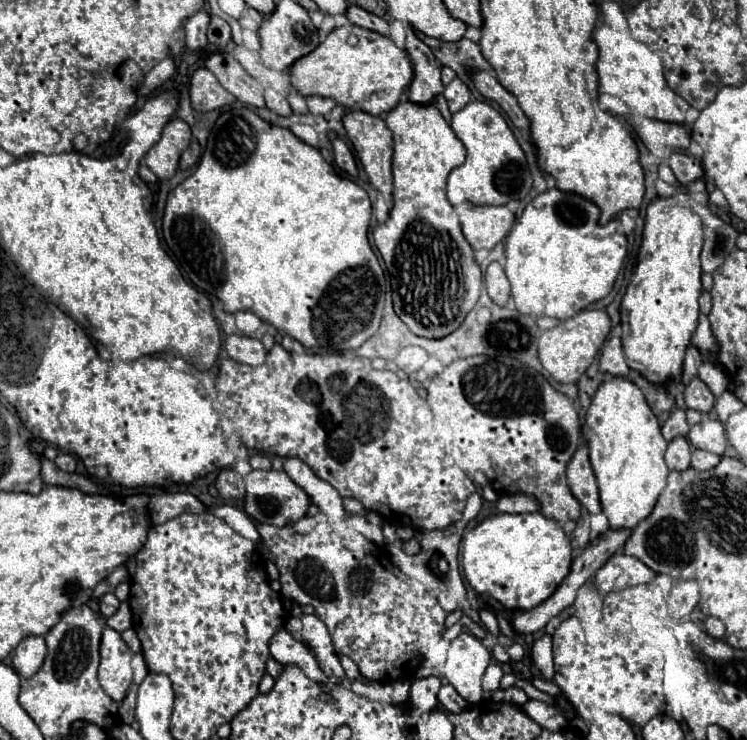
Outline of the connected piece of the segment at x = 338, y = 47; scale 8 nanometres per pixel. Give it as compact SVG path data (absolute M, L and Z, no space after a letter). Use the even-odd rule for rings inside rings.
M353 23L333 29L323 43L287 69L291 87L299 95L329 97L349 111L365 111L371 115L387 113L397 105L403 89L409 85L409 73L413 73L413 67L403 49L399 49L389 37L361 29ZM349 35L357 35L357 45L347 43Z

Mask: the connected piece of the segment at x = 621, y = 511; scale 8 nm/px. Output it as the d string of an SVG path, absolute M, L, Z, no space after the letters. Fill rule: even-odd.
M615 377L597 389L585 423L589 425L587 443L597 477L599 501L609 519L609 527L633 529L639 521L651 515L657 497L667 485L669 469L663 459L667 441L661 435L659 421L639 387L627 379Z

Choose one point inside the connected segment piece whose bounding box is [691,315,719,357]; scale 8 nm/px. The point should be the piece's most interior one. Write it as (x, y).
(703, 339)

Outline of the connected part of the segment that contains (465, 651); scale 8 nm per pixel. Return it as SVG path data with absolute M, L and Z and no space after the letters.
M461 633L449 645L445 663L445 681L455 687L455 691L471 705L483 699L481 677L491 663L491 653L473 635Z

